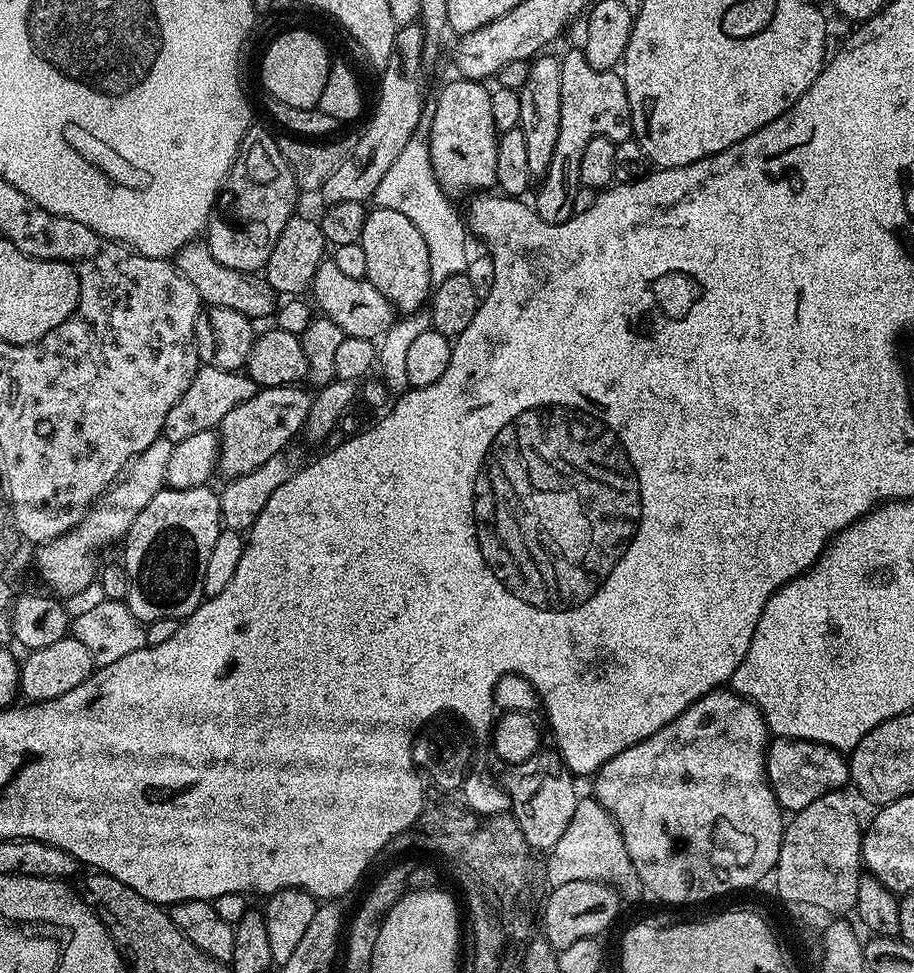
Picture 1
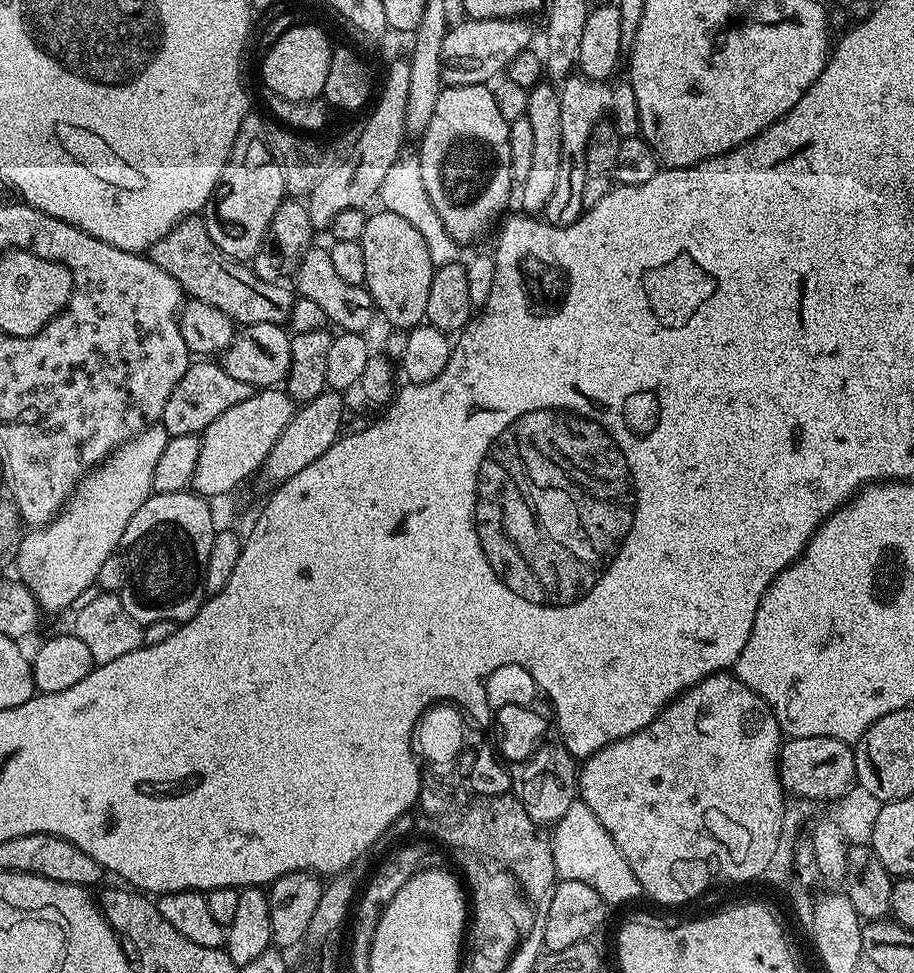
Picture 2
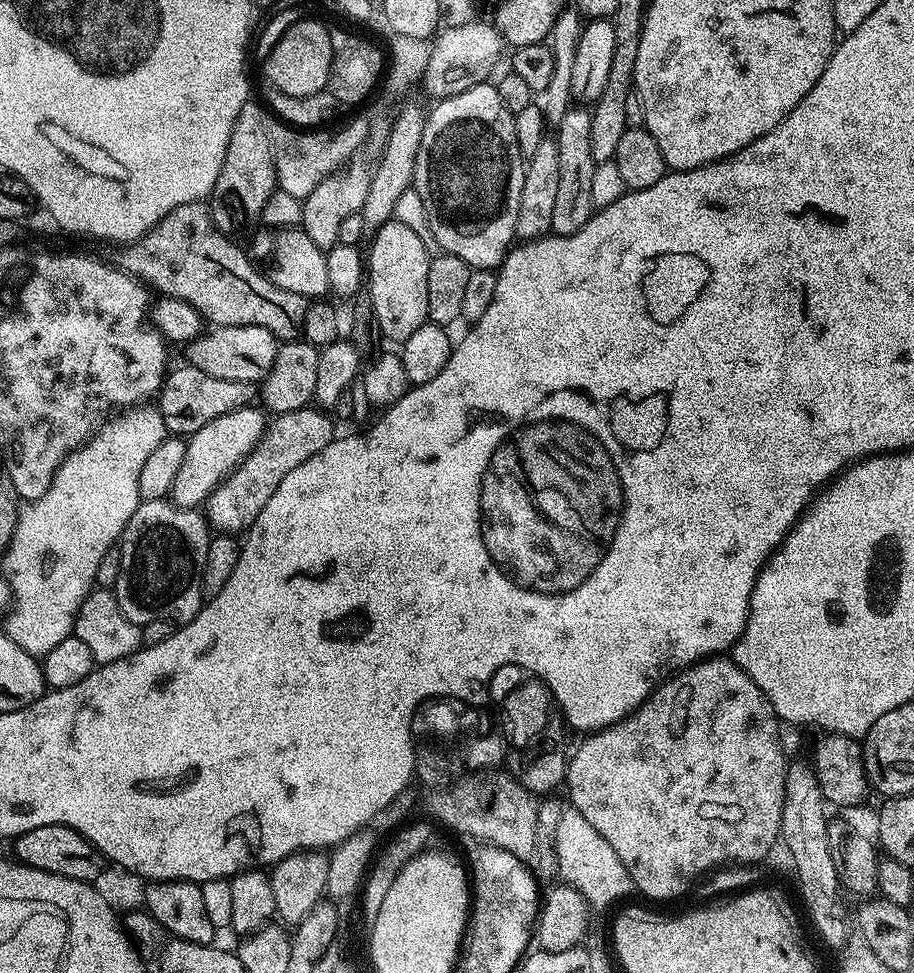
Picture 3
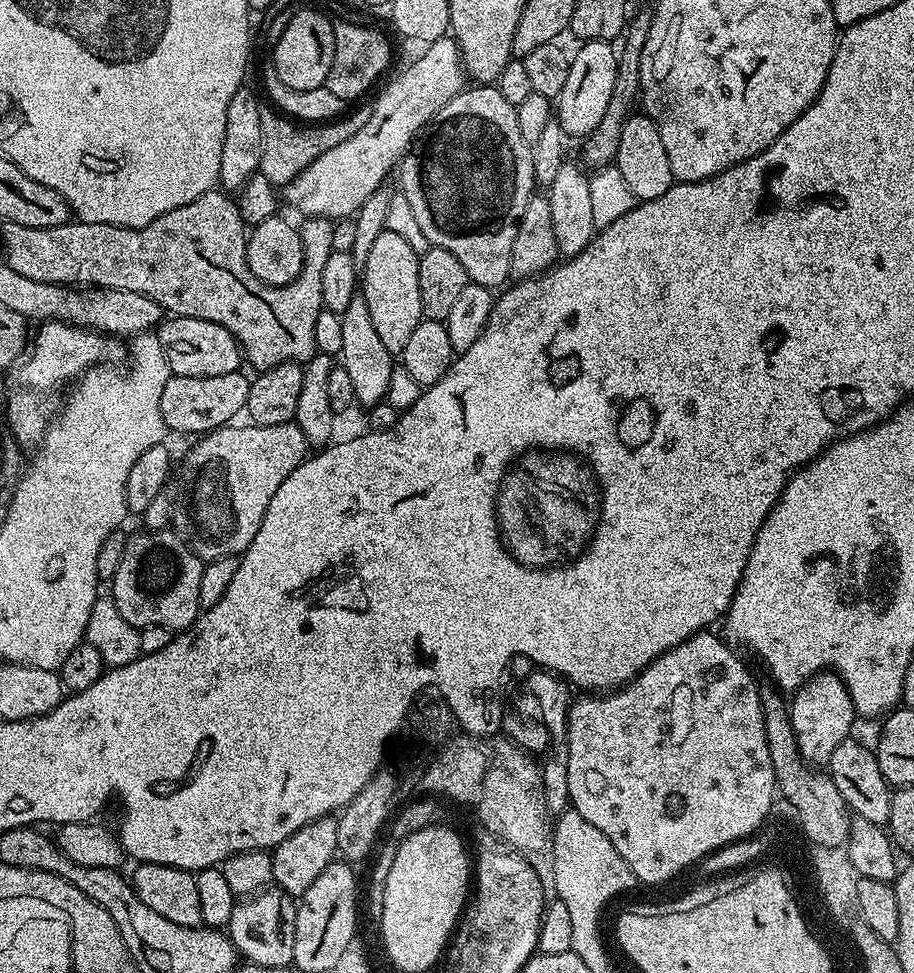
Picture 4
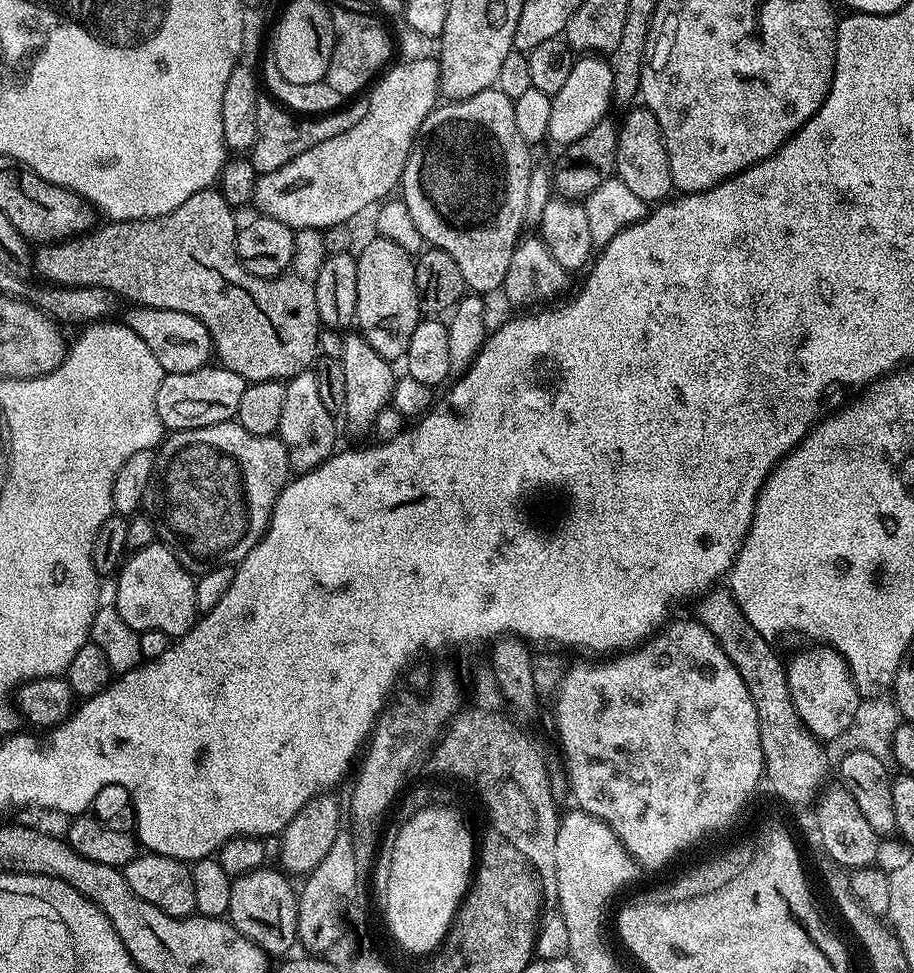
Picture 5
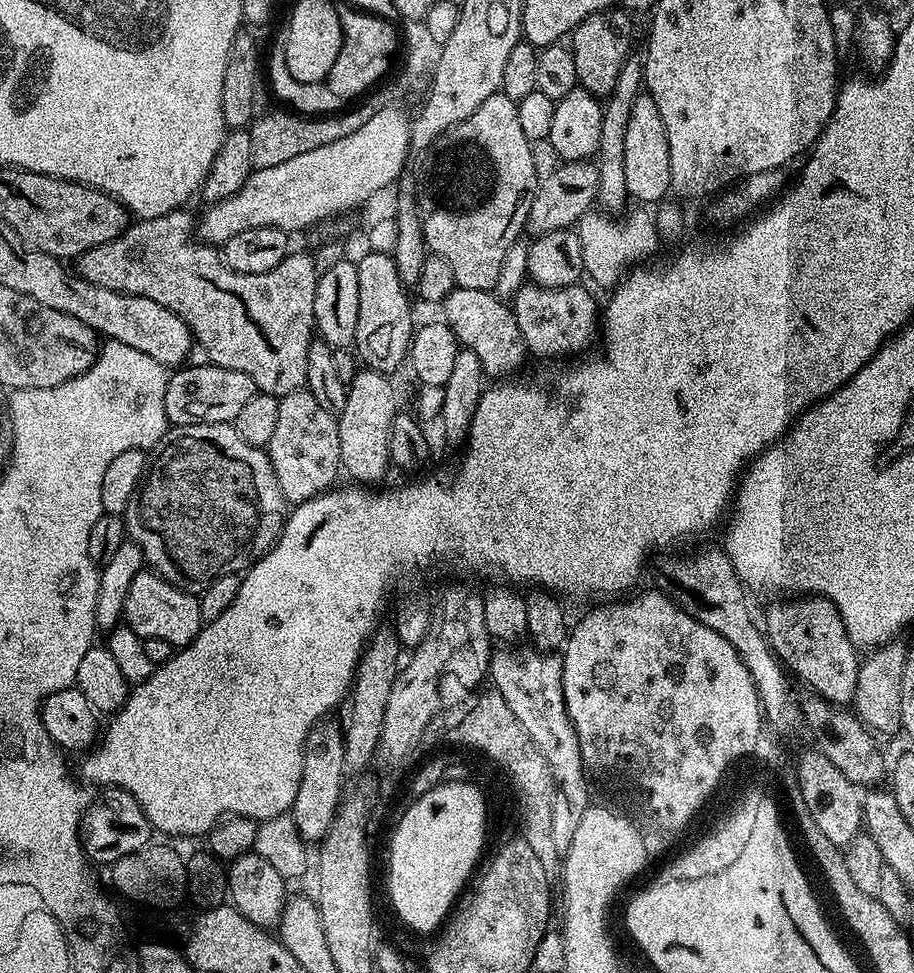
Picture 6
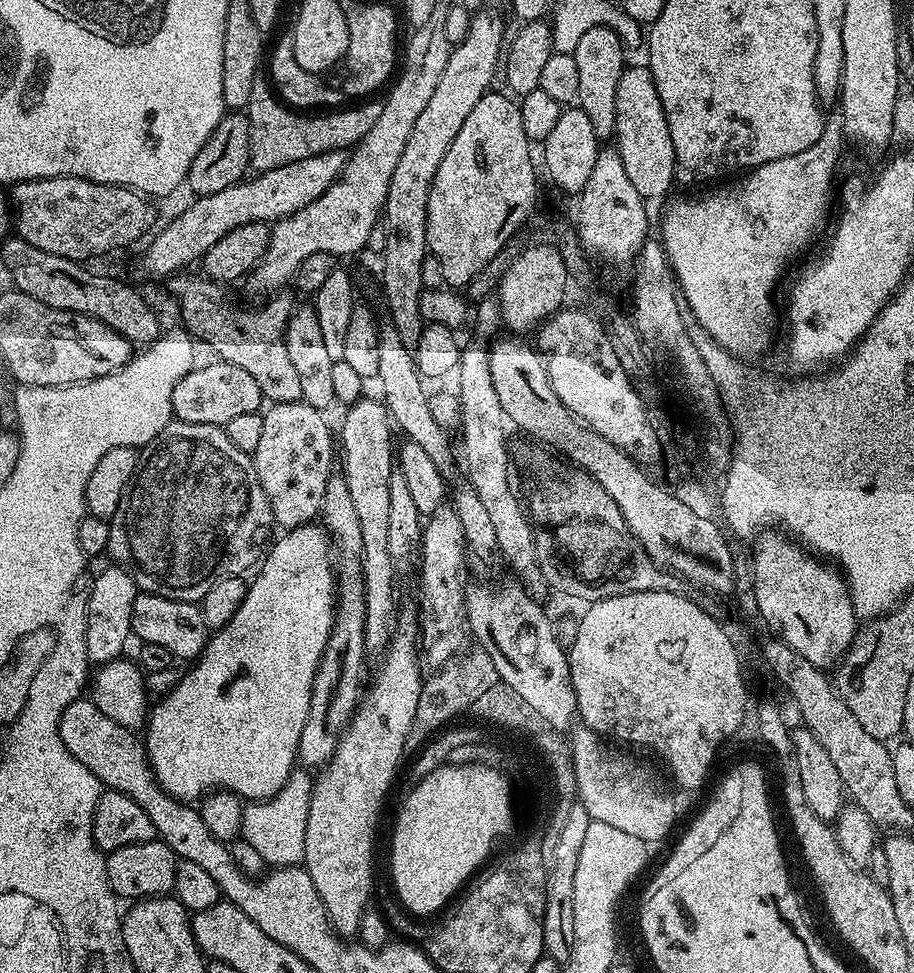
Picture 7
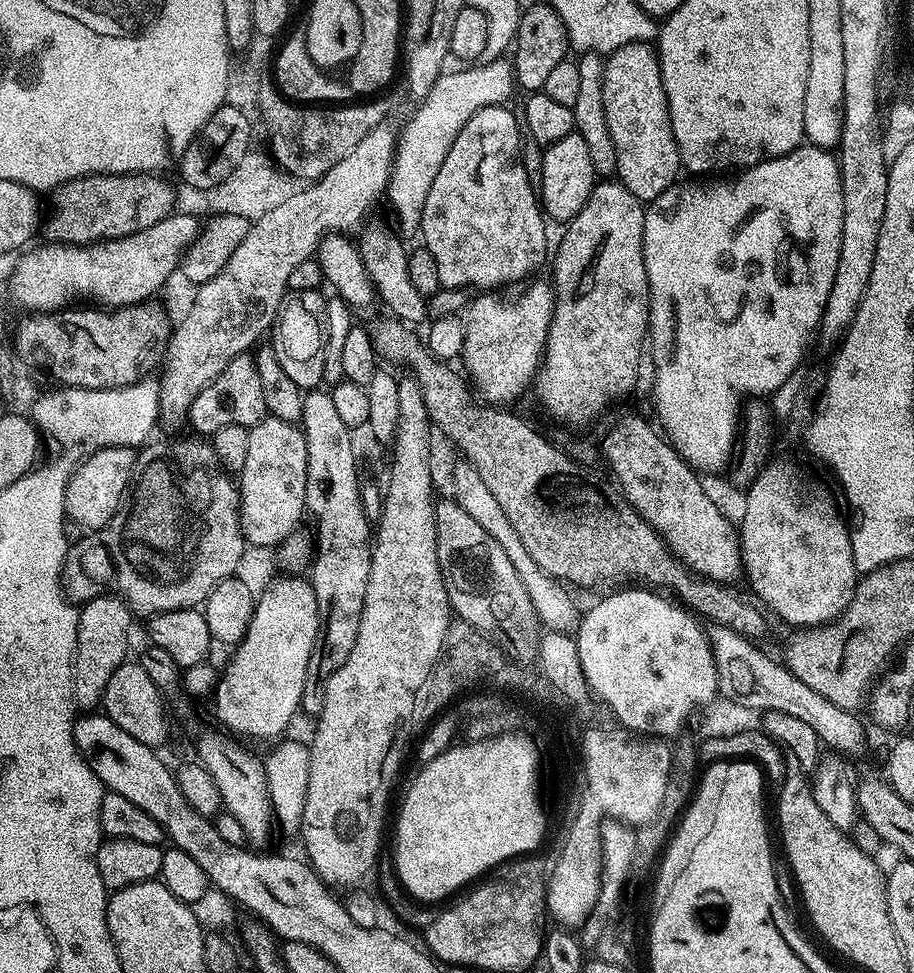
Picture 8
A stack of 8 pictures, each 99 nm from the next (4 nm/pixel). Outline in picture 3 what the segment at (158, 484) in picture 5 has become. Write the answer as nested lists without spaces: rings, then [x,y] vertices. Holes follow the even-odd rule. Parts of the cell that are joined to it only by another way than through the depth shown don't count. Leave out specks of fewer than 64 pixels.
[[[312,406],[281,412],[273,420],[276,421],[273,424],[271,421],[265,427],[262,438],[252,452],[208,495],[206,519],[217,533],[247,533],[258,514],[262,514],[262,506],[266,506],[274,490],[278,490],[282,478],[286,478],[290,470],[302,466],[306,458],[314,458],[314,454],[318,454],[318,450],[322,450],[334,438],[333,417],[327,411]]]

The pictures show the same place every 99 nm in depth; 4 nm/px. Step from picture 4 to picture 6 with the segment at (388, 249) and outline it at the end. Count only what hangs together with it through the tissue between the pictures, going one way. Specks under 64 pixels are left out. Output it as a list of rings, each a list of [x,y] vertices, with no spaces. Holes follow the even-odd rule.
[[[371,251],[361,261],[355,263],[358,270],[358,330],[354,345],[355,355],[365,369],[392,374],[392,371],[408,360],[408,350],[412,347],[412,304],[408,301],[409,289],[400,280],[393,257],[386,252]]]

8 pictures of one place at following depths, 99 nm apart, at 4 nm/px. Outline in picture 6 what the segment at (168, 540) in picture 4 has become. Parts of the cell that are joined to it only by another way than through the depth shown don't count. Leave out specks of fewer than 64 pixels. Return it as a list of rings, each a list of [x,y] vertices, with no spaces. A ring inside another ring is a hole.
[[[152,570],[139,572],[134,582],[130,582],[130,594],[126,594],[122,620],[130,630],[134,630],[134,634],[140,636],[141,641],[162,638],[162,642],[170,642],[176,650],[186,647],[202,627],[199,599],[193,593],[175,588]]]

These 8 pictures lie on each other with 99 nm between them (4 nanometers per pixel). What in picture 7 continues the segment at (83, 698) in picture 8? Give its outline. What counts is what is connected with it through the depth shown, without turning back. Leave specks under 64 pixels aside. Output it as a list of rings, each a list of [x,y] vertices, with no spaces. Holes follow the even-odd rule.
[[[119,566],[104,568],[96,576],[96,581],[91,581],[88,590],[88,603],[86,605],[86,654],[88,655],[89,665],[99,666],[111,660],[121,659],[125,655],[124,643],[132,636],[132,611],[134,602],[138,595],[138,589],[134,578],[126,569]]]

